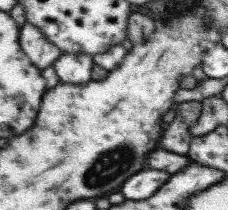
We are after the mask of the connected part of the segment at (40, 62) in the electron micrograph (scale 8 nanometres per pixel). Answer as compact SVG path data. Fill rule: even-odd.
M26 22L19 28L18 44L27 59L40 71L50 66L62 53L44 38L38 27Z

